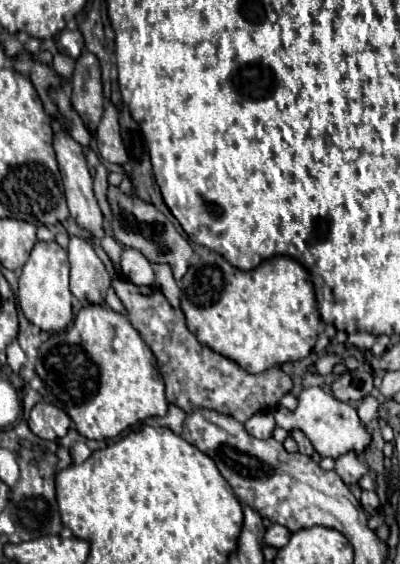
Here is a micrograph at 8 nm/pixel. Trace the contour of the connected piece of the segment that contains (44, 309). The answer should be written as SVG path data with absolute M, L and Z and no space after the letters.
M36 242L28 262L22 268L18 304L24 316L44 332L60 332L72 320L72 292L68 288L68 254L56 242Z

